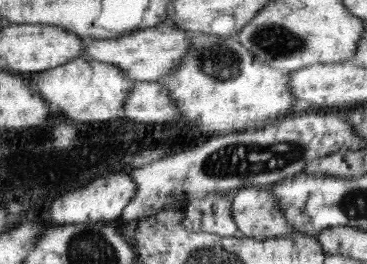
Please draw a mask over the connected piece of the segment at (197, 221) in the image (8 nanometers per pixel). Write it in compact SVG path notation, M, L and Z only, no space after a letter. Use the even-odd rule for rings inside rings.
M214 192L202 198L188 199L183 212L183 226L192 233L210 232L220 237L234 237L237 226L230 214L231 201L230 194Z

